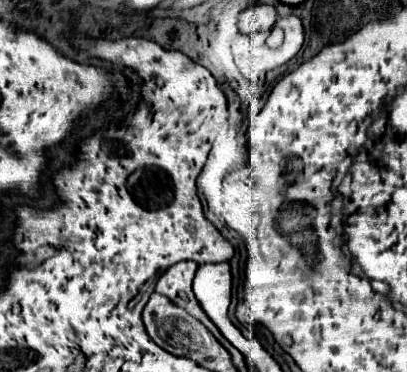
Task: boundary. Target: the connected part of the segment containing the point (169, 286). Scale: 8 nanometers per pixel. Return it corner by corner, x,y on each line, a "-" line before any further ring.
181,261
173,265
159,277
155,291
171,299
175,305
183,307
187,313
193,313
193,317
197,317
199,321
209,321
209,317
203,313
191,291
195,271
197,271
195,261

